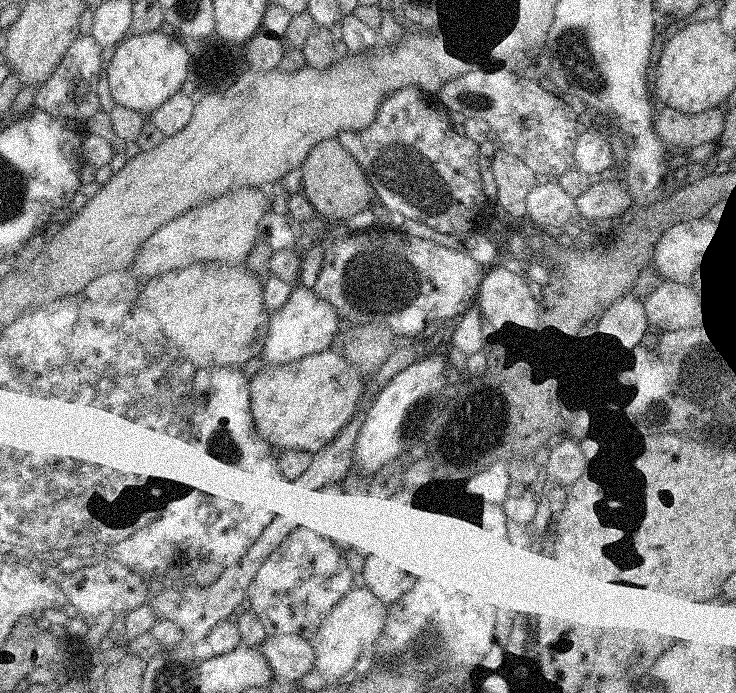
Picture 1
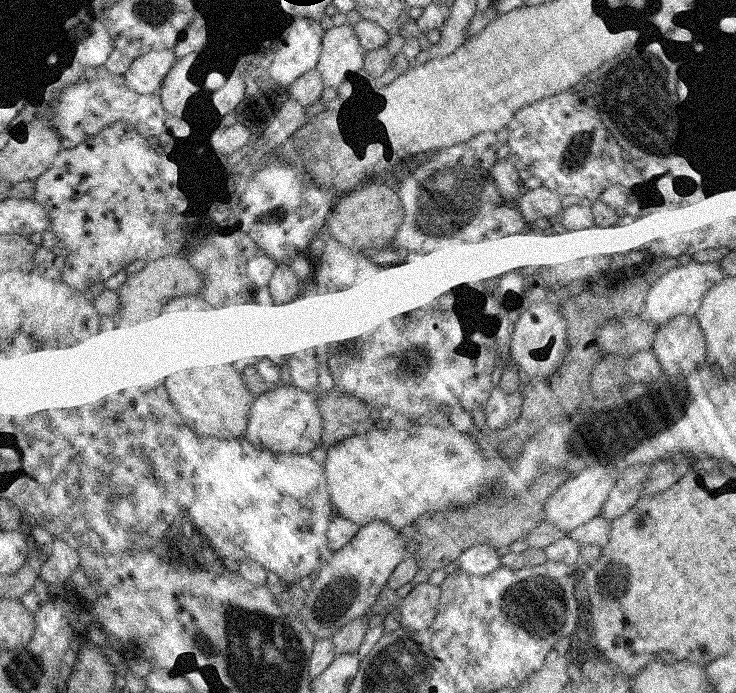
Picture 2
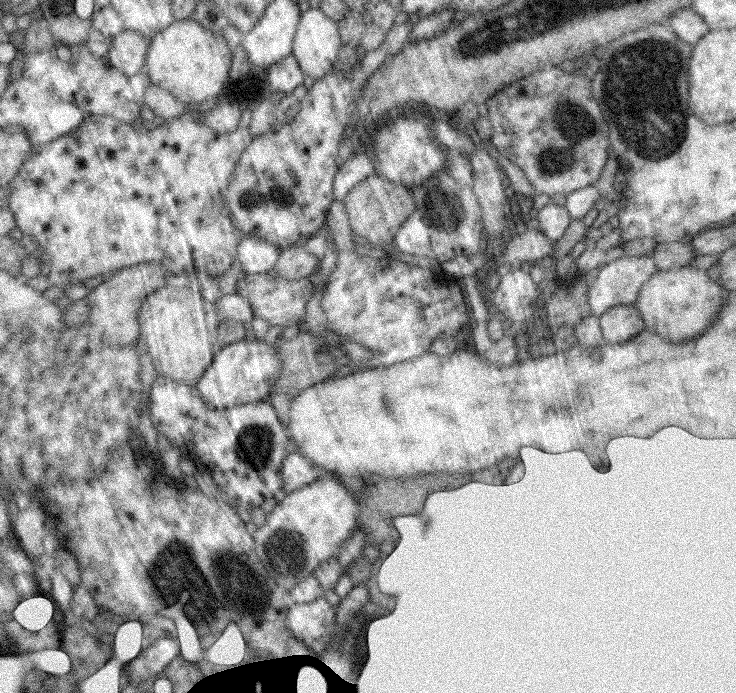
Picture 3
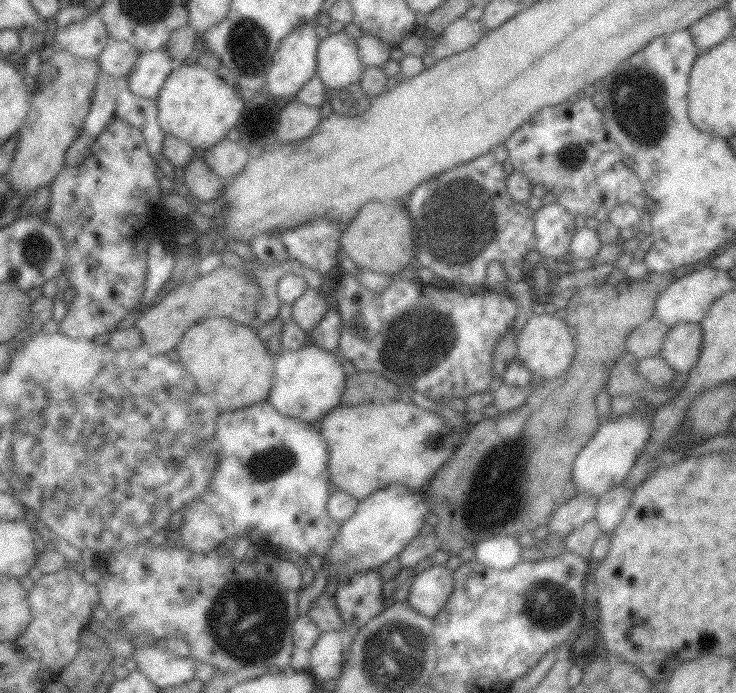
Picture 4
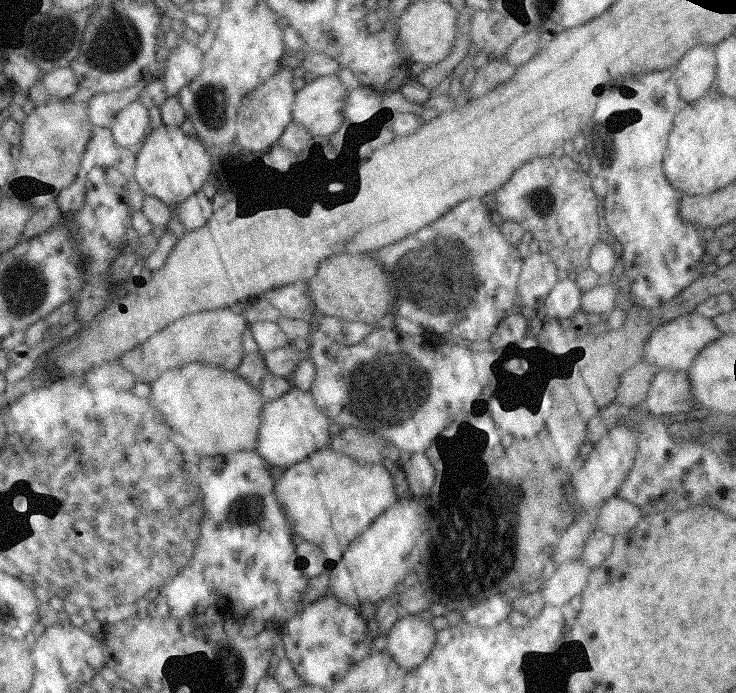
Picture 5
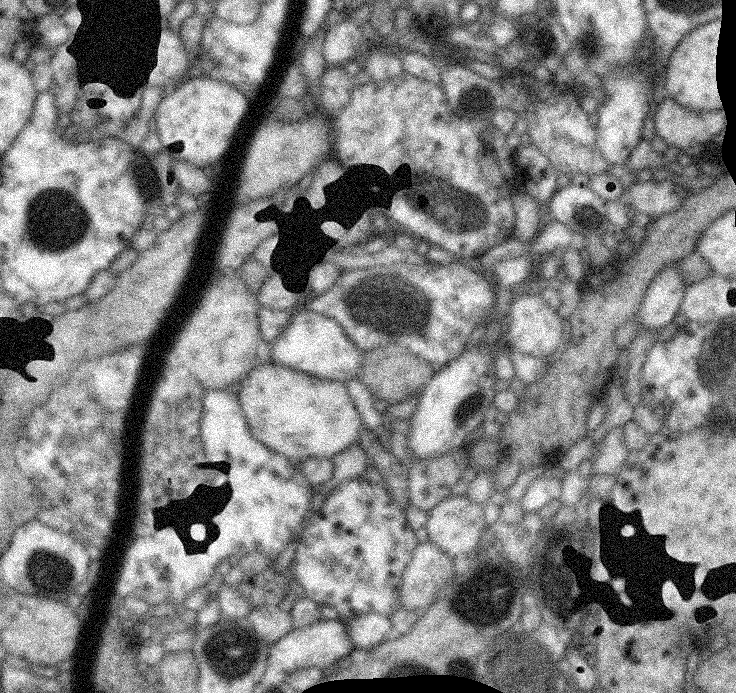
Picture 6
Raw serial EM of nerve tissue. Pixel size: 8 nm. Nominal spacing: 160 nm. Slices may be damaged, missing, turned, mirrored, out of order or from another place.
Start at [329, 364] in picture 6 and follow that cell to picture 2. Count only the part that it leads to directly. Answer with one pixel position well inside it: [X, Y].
[288, 421]

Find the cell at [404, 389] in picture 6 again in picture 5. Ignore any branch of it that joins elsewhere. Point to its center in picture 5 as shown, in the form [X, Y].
[366, 448]

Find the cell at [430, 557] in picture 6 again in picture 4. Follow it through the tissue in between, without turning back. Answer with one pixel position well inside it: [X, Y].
[389, 659]

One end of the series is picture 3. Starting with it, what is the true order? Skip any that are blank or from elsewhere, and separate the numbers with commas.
3, 2, 4, 5, 1, 6

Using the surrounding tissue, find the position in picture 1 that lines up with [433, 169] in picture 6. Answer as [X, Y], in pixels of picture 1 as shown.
[416, 153]

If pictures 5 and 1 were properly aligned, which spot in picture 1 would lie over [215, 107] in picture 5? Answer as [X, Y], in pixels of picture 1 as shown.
[189, 0]

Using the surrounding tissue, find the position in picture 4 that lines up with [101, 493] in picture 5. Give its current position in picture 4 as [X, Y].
[135, 444]

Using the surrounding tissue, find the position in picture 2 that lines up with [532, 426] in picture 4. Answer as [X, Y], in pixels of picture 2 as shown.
[528, 445]

